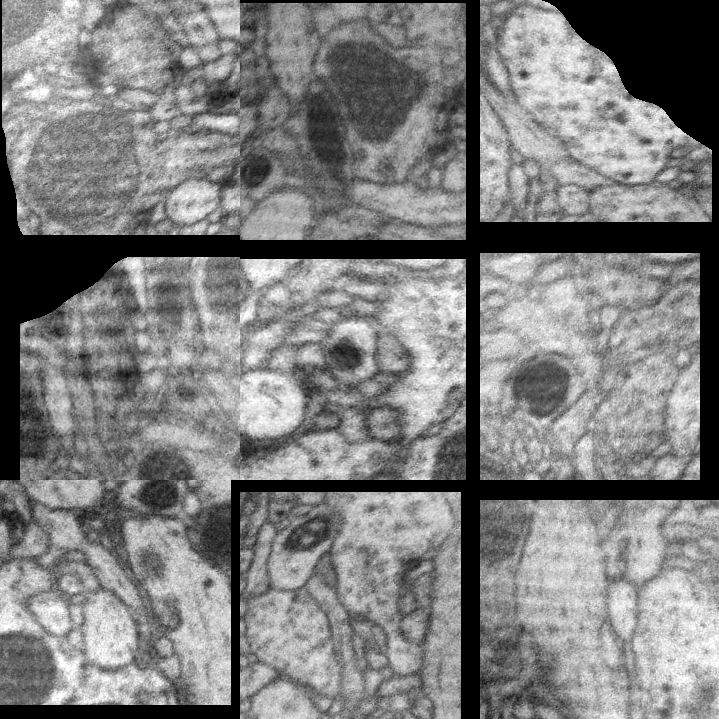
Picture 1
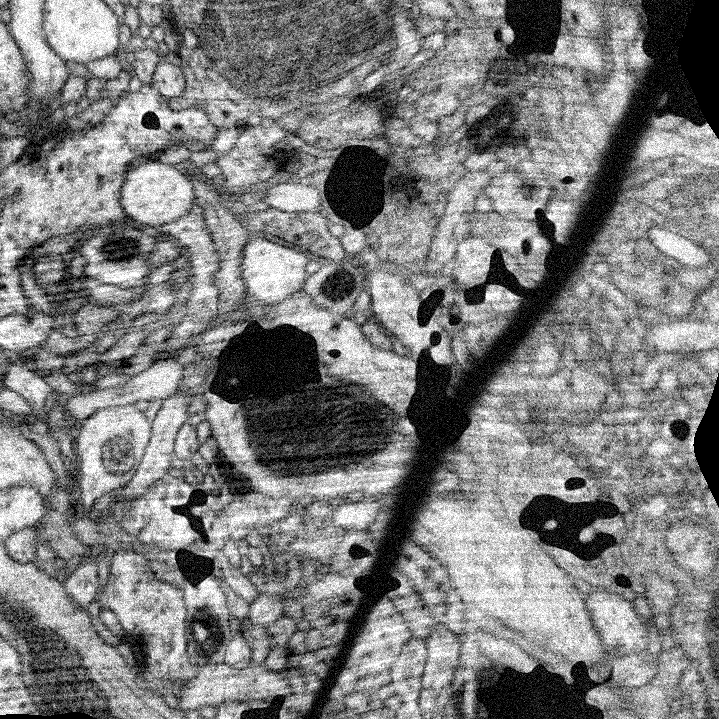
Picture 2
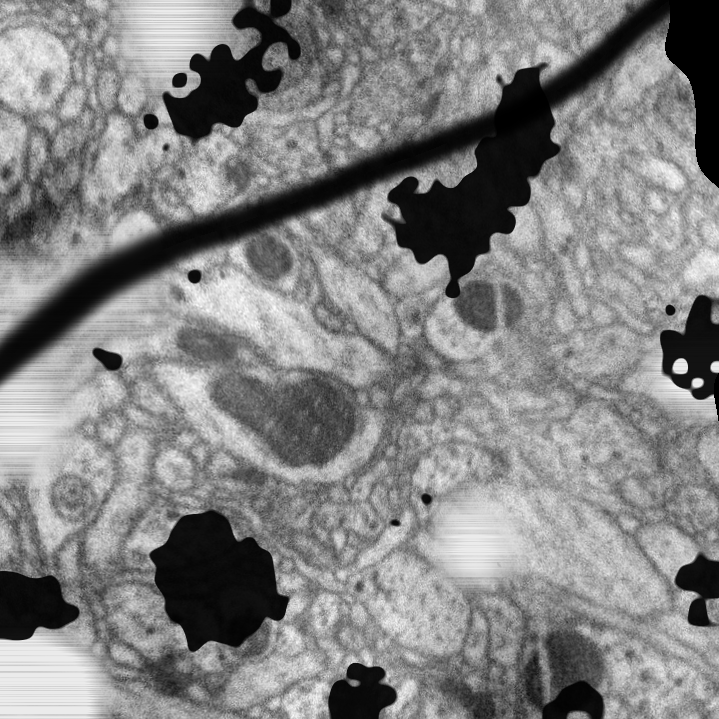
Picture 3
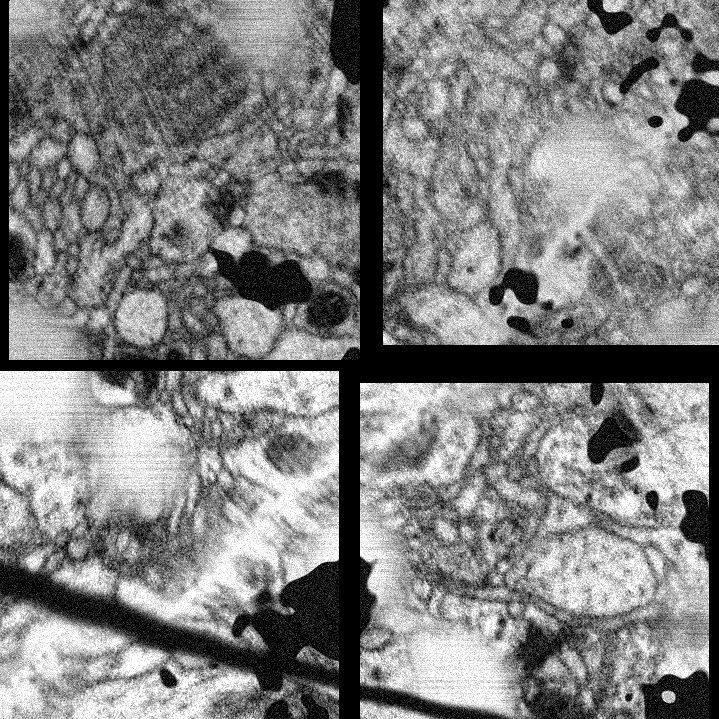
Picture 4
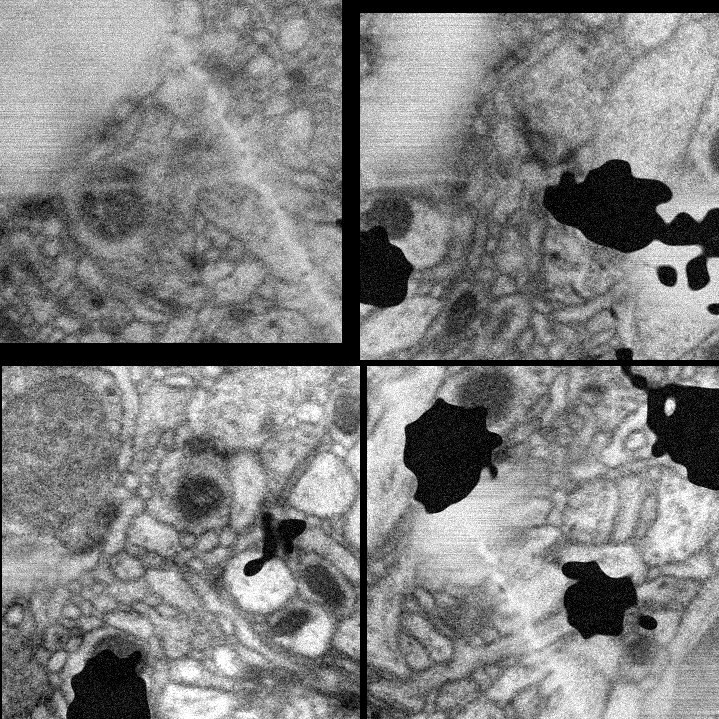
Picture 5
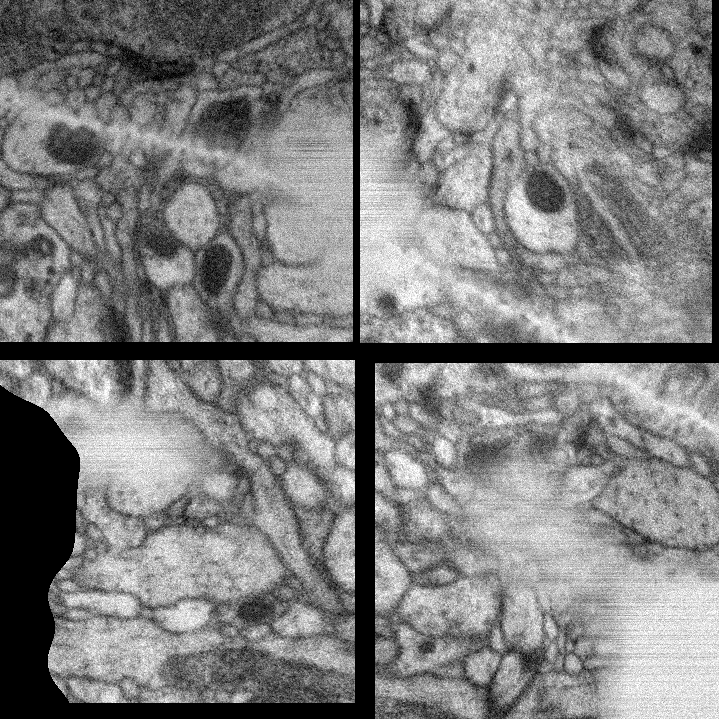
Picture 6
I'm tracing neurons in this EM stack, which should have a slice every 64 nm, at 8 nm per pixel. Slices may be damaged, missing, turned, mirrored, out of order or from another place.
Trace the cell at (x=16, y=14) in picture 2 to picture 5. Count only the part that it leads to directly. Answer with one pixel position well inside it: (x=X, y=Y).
(x=195, y=706)

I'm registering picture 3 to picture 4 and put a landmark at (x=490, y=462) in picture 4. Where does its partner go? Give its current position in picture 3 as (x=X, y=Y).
(x=375, y=472)

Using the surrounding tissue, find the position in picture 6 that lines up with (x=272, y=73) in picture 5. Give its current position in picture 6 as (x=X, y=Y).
(x=617, y=89)

